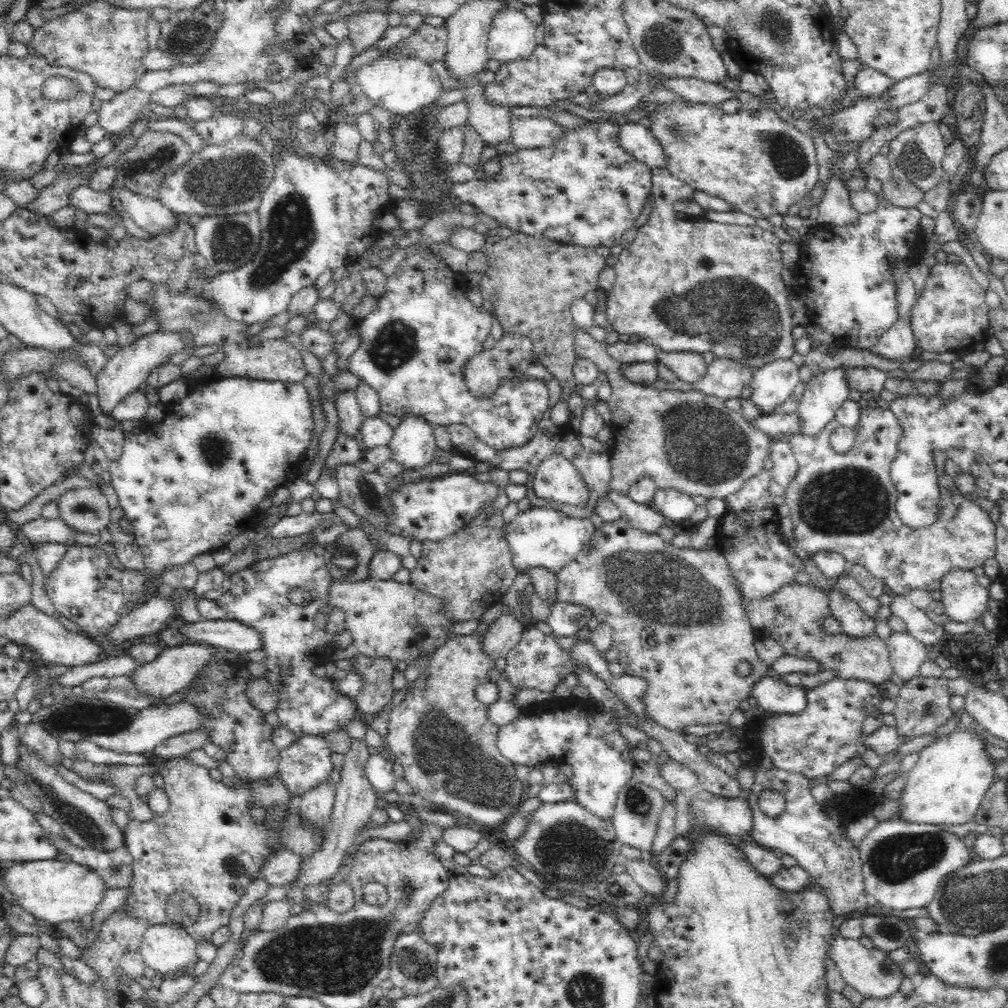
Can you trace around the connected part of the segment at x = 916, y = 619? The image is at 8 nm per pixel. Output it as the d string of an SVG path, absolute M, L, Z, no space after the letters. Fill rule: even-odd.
M906 594L895 595L889 608L891 615L898 616L904 622L907 633L928 649L946 636L942 627L934 624L926 611L914 606Z

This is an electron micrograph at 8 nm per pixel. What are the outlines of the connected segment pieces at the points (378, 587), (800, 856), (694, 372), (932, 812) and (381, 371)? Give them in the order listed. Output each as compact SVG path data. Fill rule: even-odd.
M366 578L364 580L355 580L350 581L348 579L334 579L330 581L329 584L329 605L332 608L340 608L344 611L345 615L345 630L347 630L352 638L353 643L351 643L347 648L340 649L335 648L334 654L332 654L331 660L340 660L342 658L354 658L361 654L362 656L367 656L368 658L378 658L385 656L390 658L392 661L406 660L408 664L414 659L415 656L418 656L422 651L434 652L444 641L447 640L447 636L444 634L444 627L450 625L450 621L446 621L446 617L442 615L441 602L437 598L430 596L429 594L424 594L421 590L418 590L411 582L409 583L400 583L393 581L392 579L375 579L375 578Z
M758 765L754 782L750 786L748 804L752 811L752 828L747 833L755 844L766 849L780 850L782 854L793 856L799 866L805 868L814 881L818 882L824 889L829 902L829 907L834 917L844 916L850 912L861 912L868 906L870 899L864 889L863 868L860 861L859 851L856 851L846 839L846 828L858 812L872 810L870 797L866 793L853 790L848 796L841 796L836 803L836 809L841 814L839 822L828 821L824 814L833 806L826 803L818 804L810 794L808 778L802 774L787 770L780 770L773 766L766 770ZM767 788L772 788L786 797L786 809L778 817L768 817L758 807L758 794Z
M659 350L656 362L664 362L676 372L678 379L687 383L698 383L708 373L708 365L702 359L702 353L666 353Z
M956 727L954 732L921 750L917 762L906 774L906 782L898 799L900 810L891 819L944 827L975 821L994 774L994 759L982 749L982 743L975 735L977 732L980 732L979 728L970 731Z
M428 250L428 252L418 252L418 254L410 254L410 256L407 256L400 263L396 272L393 275L388 276L384 294L377 297L376 308L374 308L374 310L372 310L372 312L366 317L356 320L360 344L358 344L358 348L356 348L354 354L347 358L348 371L350 371L352 375L357 375L362 382L367 383L370 387L374 388L381 403L381 410L384 413L400 418L416 417L426 421L426 423L432 427L454 424L468 426L474 433L476 433L476 436L480 437L482 441L487 445L492 446L492 448L498 449L500 452L515 451L516 448L523 445L526 441L529 441L532 436L538 432L541 419L545 416L545 413L551 409L549 389L548 386L538 378L514 376L510 380L500 380L497 389L488 399L477 399L477 397L473 395L466 385L464 370L473 357L476 357L480 352L483 352L483 344L491 336L492 322L494 322L495 315L488 313L484 307L475 307L466 295L466 292L469 289L464 274L452 271L446 266L442 259L438 258L437 255L432 252L432 250Z

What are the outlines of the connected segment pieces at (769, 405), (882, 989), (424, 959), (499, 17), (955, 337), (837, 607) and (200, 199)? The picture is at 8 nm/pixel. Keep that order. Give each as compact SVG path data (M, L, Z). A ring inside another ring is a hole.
M776 358L755 370L752 402L765 413L778 411L800 382L798 366L789 358Z
M840 931L834 934L831 943L830 959L836 963L845 984L855 988L862 996L881 999L899 989L900 981L904 977L898 971L900 964L890 960L886 952L878 948L868 950L859 940L846 937Z
M418 930L399 934L395 938L390 960L390 979L395 987L402 988L406 995L417 995L428 992L439 986L435 969L437 966L437 950L431 946Z
M498 10L492 17L488 34L490 58L501 63L528 58L539 46L536 25L522 10Z
M963 261L937 262L931 266L910 318L916 347L922 351L941 354L948 351L968 351L982 346L990 329L987 315L989 306L985 294L986 291L974 281Z
M833 590L829 596L829 610L840 623L840 634L850 638L877 636L875 620L865 614L854 599L850 600Z
M243 134L222 146L205 147L199 153L193 153L186 166L182 170L172 172L164 178L164 184L160 188L160 201L164 206L176 212L176 214L191 214L197 218L206 216L250 214L257 210L262 194L272 182L275 175L275 160L264 151L257 141L246 139Z

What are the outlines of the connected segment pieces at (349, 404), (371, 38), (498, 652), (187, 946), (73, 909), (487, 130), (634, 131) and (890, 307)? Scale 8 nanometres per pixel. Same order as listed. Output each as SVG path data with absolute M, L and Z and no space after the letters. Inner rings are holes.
M334 387L334 407L338 411L340 431L352 437L360 438L359 428L362 425L363 417L360 411L357 392L354 390L339 390Z
M381 11L366 12L358 16L348 16L349 38L355 46L354 56L361 50L367 49L384 36L390 26L388 13Z
M503 614L486 628L481 638L482 652L494 661L498 658L506 659L508 652L520 642L524 630L513 614Z
M150 925L137 949L145 967L167 976L197 960L197 943L183 926Z
M36 860L1 866L3 882L19 901L20 908L54 926L94 914L109 890L105 879L84 864L70 860Z
M474 78L464 82L464 99L470 105L468 124L480 135L485 145L493 146L511 142L508 111L510 106L488 106L481 97L483 85L476 83Z
M635 122L618 123L616 141L618 146L640 162L649 167L663 167L664 157L661 146L648 130L647 125L638 125Z
M888 200L879 201L878 208L870 214L860 214L856 226L819 225L808 244L801 242L800 261L792 270L794 296L806 306L809 322L818 325L835 337L838 348L871 350L875 348L897 321L897 302L893 276L887 264L892 259L904 259L908 264L921 259L926 241L920 226L921 212L917 208L902 208L890 204Z

